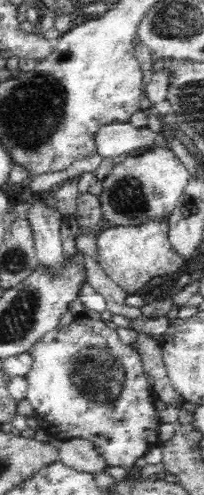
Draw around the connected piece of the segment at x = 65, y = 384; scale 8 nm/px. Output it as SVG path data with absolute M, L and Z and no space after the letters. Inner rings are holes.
M96 315L75 317L69 325L57 326L43 334L29 349L32 367L25 375L28 381L27 397L34 409L39 429L45 431L52 441L74 437L94 443L107 465L129 468L157 445L159 411L155 407L153 391L145 372L139 350L123 343L117 330L107 327Z

